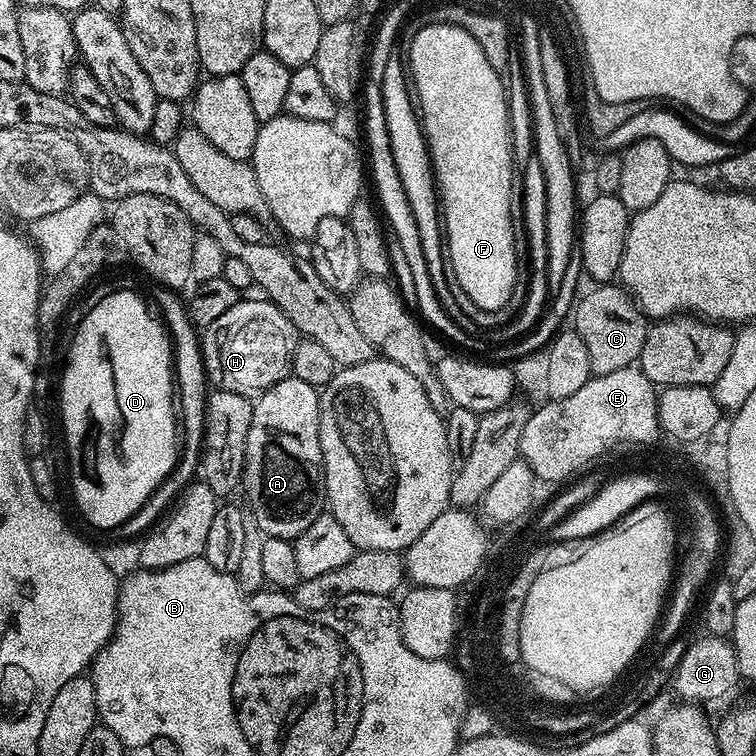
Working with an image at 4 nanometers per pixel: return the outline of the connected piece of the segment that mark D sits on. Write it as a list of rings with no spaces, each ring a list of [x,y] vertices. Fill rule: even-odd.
[[[112,292],[104,296],[84,316],[84,321],[76,328],[72,336],[72,345],[68,348],[68,365],[64,368],[64,377],[59,377],[60,416],[64,419],[64,440],[68,443],[68,464],[72,467],[72,496],[80,507],[80,512],[96,528],[115,530],[130,514],[137,512],[150,494],[172,473],[172,467],[178,459],[178,408],[174,403],[174,345],[165,325],[154,315],[153,309],[136,292]]]

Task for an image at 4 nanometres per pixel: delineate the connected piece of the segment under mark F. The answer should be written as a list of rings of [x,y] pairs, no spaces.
[[[431,22],[411,33],[410,39],[407,67],[432,157],[448,257],[466,298],[481,313],[490,314],[506,306],[516,277],[514,234],[510,234],[512,141],[506,84],[486,62],[482,46],[457,24]]]

